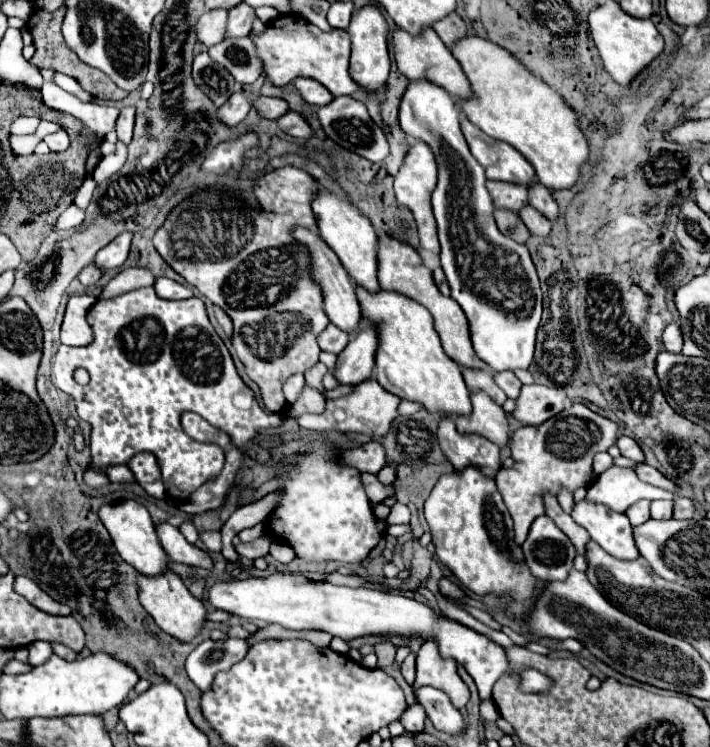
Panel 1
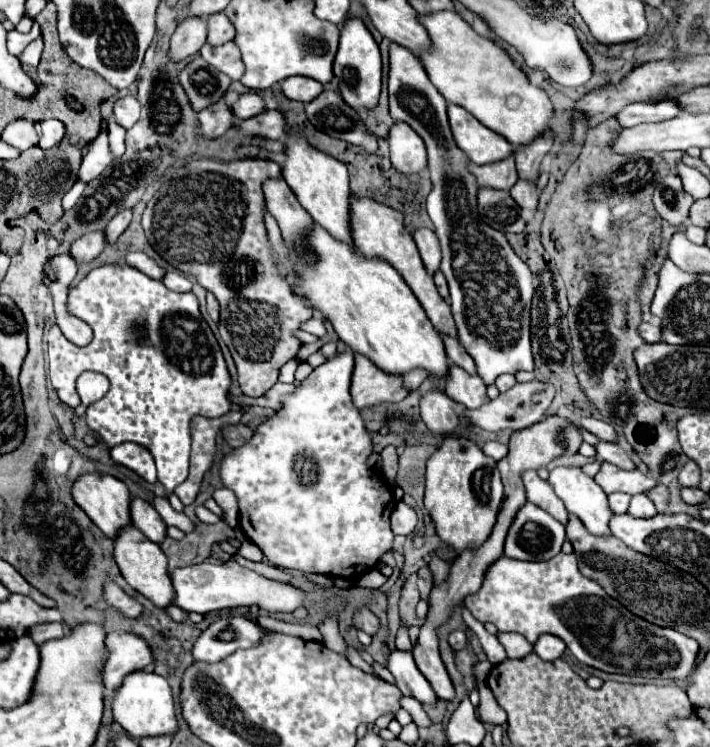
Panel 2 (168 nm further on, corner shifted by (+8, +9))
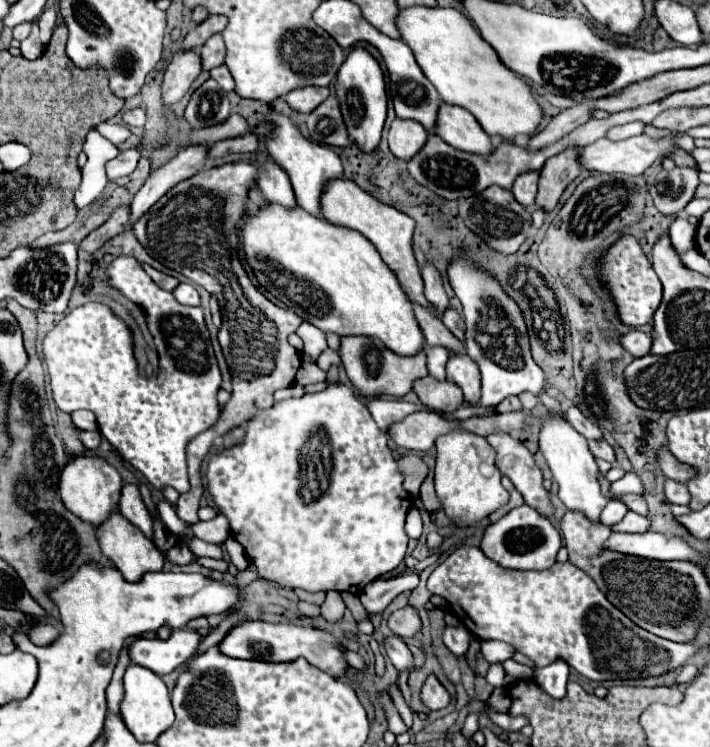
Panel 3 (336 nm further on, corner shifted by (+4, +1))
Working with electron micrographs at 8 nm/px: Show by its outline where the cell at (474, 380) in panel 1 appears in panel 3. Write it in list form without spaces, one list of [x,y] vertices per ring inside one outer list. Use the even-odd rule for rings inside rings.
[[[413,304],[413,314],[425,336],[427,346],[447,346],[455,354],[463,352],[463,344],[445,328],[445,324],[437,316],[431,316],[431,312],[419,304]]]

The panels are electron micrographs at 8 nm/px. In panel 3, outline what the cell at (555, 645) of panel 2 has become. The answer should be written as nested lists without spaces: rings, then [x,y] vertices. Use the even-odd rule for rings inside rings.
[[[561,660],[535,670],[533,682],[551,698],[563,698],[565,696],[565,686],[567,686],[567,676],[569,676],[569,666]]]

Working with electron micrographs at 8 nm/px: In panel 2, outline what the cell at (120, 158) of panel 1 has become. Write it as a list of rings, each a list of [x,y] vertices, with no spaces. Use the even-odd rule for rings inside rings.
[[[109,122],[107,132],[109,132],[111,154],[113,154],[113,158],[119,158],[119,156],[123,154],[123,150],[125,150],[125,128],[121,128],[121,126],[115,124],[115,122]]]

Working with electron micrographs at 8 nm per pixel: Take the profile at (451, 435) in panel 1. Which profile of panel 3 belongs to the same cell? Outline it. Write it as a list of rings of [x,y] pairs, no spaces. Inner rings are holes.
[[[423,376],[415,380],[413,392],[419,396],[419,400],[425,406],[431,406],[443,412],[453,412],[463,402],[463,392],[453,382],[447,382],[447,378],[437,380],[433,376]]]

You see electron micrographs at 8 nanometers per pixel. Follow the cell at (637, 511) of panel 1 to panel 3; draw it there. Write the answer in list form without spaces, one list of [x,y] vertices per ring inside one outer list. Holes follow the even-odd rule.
[[[609,500],[607,506],[603,508],[599,520],[601,520],[603,524],[607,524],[607,526],[613,526],[613,524],[617,524],[619,520],[623,520],[625,514],[627,514],[627,506],[625,506],[623,502],[619,502],[619,500]]]

